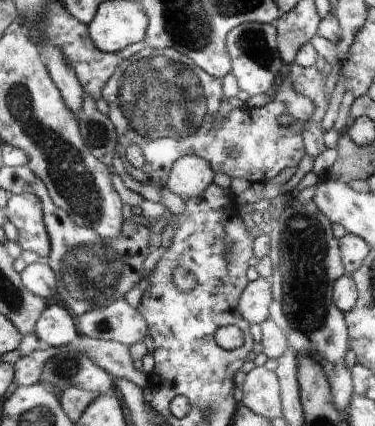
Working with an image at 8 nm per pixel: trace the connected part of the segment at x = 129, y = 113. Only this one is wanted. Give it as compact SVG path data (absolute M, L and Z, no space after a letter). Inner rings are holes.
M147 47L134 57L124 60L116 75L106 85L103 98L110 105L111 116L120 130L117 155L122 159L126 171L140 183L162 189L169 185L177 161L185 155L200 155L210 163L215 174L226 173L231 179L236 177L256 185L270 181L286 167L296 167L305 154L302 131L306 121L314 113L314 102L302 93L298 93L286 75L281 79L271 103L260 108L244 106L240 109L232 109L224 119L220 115L222 87L224 83L220 79L214 79L208 73L204 73L199 65L194 65L194 58L182 55L178 50ZM134 144L138 145L145 155L146 163L142 168L135 168L126 158L126 149Z

